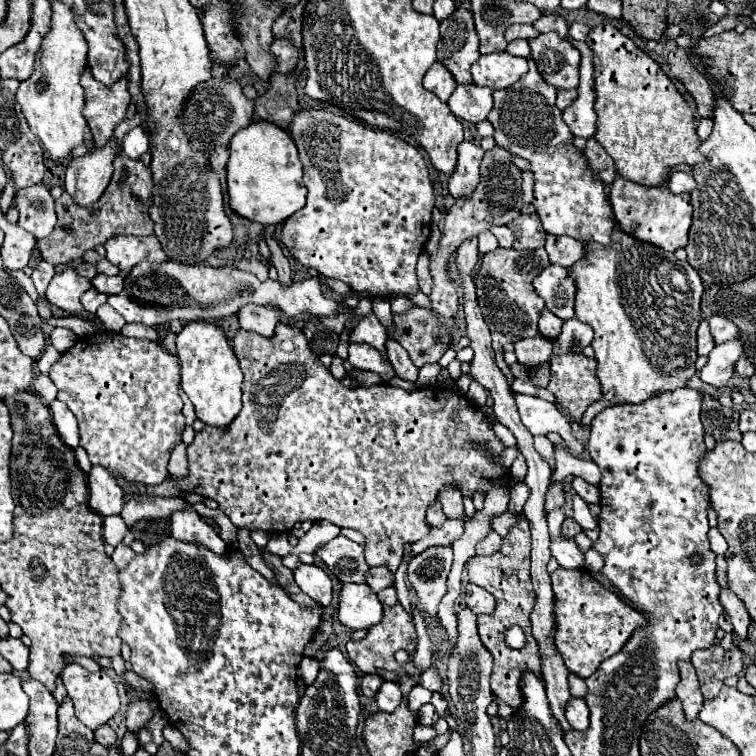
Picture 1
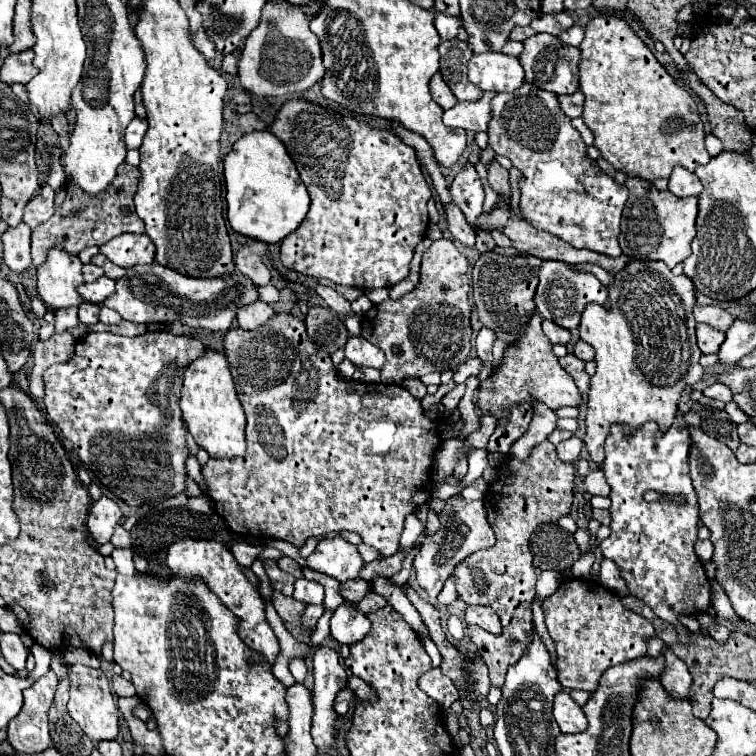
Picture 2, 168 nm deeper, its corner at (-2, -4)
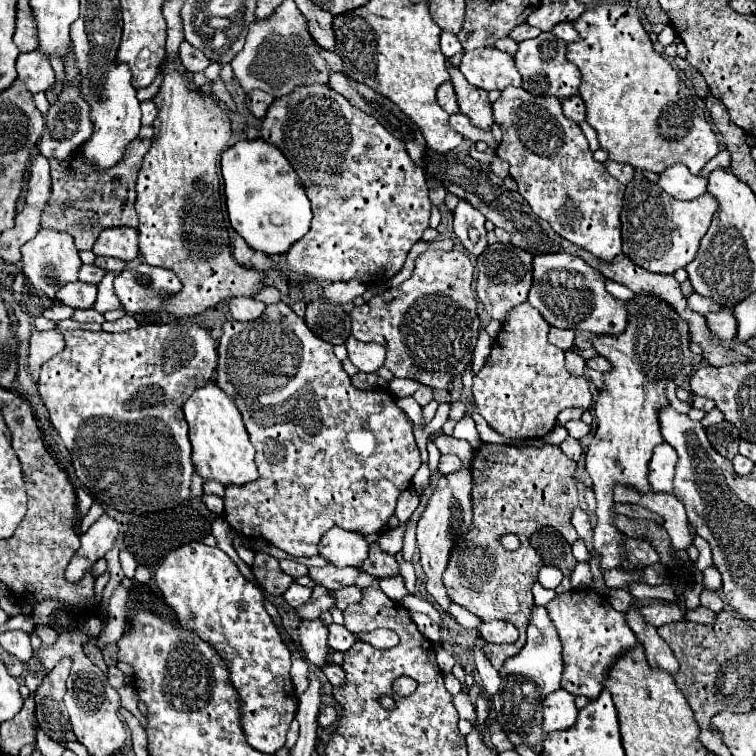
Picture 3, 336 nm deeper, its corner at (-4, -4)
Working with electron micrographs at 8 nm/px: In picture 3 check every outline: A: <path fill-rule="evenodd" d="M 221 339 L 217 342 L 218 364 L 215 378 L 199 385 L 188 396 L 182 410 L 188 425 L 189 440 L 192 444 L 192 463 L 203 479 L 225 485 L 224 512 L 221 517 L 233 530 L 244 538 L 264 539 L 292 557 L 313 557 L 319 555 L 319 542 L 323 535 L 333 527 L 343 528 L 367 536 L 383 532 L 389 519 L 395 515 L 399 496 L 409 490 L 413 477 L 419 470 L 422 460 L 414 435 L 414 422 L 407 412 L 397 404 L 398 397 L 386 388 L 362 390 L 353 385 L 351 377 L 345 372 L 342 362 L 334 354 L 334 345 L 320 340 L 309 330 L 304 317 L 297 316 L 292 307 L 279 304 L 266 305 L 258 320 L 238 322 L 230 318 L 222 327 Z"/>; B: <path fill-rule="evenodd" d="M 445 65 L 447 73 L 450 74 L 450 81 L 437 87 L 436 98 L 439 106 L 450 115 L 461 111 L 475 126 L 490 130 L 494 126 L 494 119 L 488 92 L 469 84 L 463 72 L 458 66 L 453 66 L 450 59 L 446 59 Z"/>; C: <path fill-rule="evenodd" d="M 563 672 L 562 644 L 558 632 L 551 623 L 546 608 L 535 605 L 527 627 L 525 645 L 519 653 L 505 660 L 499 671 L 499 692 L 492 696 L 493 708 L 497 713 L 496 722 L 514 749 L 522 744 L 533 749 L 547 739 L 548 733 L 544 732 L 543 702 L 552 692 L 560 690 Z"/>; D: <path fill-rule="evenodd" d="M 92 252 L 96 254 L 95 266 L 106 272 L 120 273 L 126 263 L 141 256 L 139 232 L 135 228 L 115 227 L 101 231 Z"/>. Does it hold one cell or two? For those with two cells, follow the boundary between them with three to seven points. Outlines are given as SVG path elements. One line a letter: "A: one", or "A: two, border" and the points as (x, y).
A: two, border (215, 378), (240, 413), (254, 447), (253, 461), (257, 471), (255, 479), (225, 485)
B: two, border (450, 80), (455, 95), (460, 110)
C: one
D: two, border (97, 257), (111, 256), (121, 259), (125, 263)

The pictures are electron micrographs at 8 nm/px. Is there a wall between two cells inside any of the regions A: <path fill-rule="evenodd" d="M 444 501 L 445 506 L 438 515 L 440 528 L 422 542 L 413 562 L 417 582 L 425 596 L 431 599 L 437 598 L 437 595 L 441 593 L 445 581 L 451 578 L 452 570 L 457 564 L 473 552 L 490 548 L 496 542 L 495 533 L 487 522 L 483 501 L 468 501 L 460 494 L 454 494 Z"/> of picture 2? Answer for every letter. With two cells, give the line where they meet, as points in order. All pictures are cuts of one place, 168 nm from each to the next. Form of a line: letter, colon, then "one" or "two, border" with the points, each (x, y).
A: one

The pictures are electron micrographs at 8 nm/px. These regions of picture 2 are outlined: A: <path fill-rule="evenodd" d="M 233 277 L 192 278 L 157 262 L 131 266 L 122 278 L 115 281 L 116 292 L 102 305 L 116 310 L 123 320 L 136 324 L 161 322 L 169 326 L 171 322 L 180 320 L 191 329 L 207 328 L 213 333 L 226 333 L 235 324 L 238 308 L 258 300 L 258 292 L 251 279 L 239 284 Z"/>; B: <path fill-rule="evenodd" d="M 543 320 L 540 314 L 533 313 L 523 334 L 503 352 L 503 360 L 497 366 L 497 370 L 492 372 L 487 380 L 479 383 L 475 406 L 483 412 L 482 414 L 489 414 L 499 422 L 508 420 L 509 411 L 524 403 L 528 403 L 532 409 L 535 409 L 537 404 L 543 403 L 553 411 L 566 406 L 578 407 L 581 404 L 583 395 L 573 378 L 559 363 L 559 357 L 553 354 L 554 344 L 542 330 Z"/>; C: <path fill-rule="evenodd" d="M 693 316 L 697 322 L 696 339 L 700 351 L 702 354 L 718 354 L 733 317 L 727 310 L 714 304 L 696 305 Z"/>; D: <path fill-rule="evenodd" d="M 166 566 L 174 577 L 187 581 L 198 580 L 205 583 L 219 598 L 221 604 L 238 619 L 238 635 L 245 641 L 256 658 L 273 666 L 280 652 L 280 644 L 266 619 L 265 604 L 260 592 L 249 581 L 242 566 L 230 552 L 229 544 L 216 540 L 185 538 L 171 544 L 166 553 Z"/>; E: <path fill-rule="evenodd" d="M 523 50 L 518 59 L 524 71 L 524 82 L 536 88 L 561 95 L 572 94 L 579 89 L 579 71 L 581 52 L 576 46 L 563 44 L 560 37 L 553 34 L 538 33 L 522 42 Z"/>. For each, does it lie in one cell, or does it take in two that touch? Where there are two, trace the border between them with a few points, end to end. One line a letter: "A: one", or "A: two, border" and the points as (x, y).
A: one
B: one
C: two, border (697, 322), (708, 323), (725, 333)
D: one
E: one

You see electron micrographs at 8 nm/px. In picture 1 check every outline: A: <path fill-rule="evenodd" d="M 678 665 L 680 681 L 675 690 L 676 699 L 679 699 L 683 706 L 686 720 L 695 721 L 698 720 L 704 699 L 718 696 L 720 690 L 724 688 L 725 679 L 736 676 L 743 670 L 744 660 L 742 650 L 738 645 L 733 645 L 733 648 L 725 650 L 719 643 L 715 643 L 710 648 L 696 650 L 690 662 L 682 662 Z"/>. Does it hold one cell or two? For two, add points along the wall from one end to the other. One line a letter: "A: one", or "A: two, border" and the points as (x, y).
A: two, border (689, 663), (695, 670), (700, 692), (704, 698)

